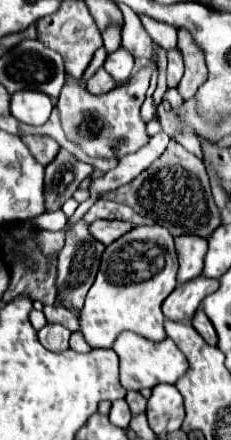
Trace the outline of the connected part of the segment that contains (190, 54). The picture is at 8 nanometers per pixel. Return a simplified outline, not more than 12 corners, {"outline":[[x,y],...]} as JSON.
{"outline":[[179,28],[177,46],[185,58],[177,90],[185,100],[207,80],[203,50],[191,32]]}

